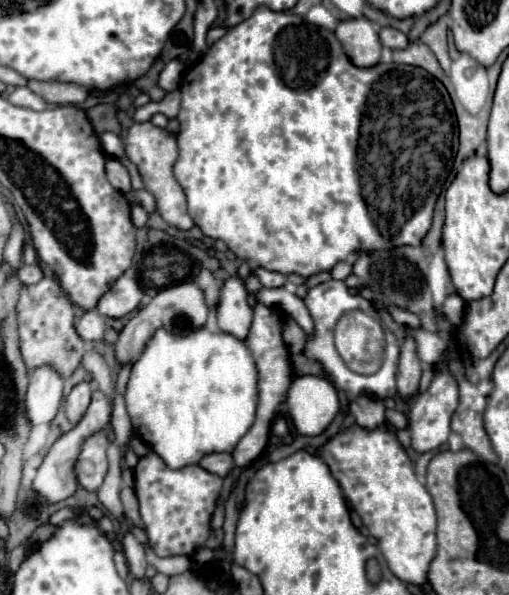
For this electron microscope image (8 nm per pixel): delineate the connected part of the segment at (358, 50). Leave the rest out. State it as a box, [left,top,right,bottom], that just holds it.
[334,17,382,67]

